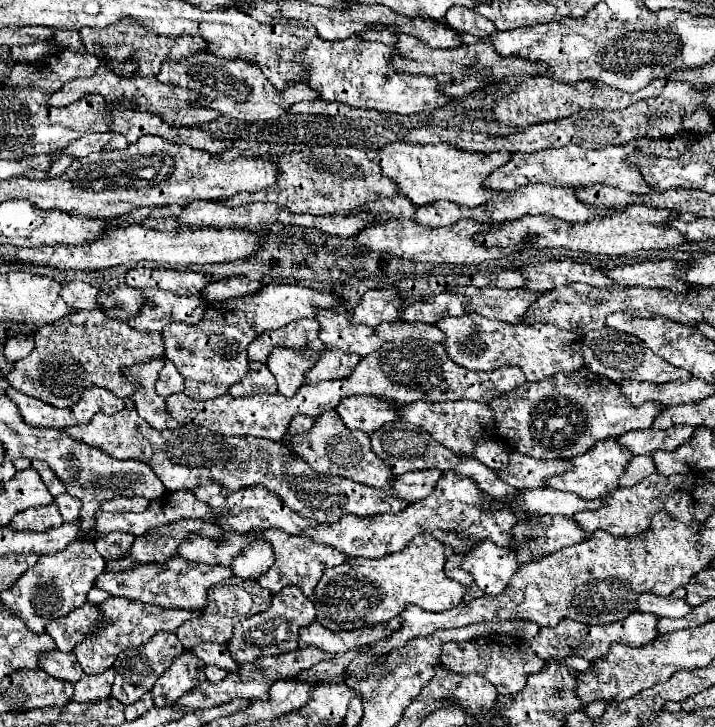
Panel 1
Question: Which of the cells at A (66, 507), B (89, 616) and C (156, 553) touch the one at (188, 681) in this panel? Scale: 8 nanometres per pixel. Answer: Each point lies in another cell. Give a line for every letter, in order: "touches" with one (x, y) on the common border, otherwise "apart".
A: apart
B: apart
C: apart

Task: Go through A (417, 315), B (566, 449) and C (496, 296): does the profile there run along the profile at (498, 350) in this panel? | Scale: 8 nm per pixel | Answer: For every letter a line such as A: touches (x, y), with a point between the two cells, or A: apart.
A: touches (451, 316)
B: touches (554, 375)
C: touches (493, 319)

